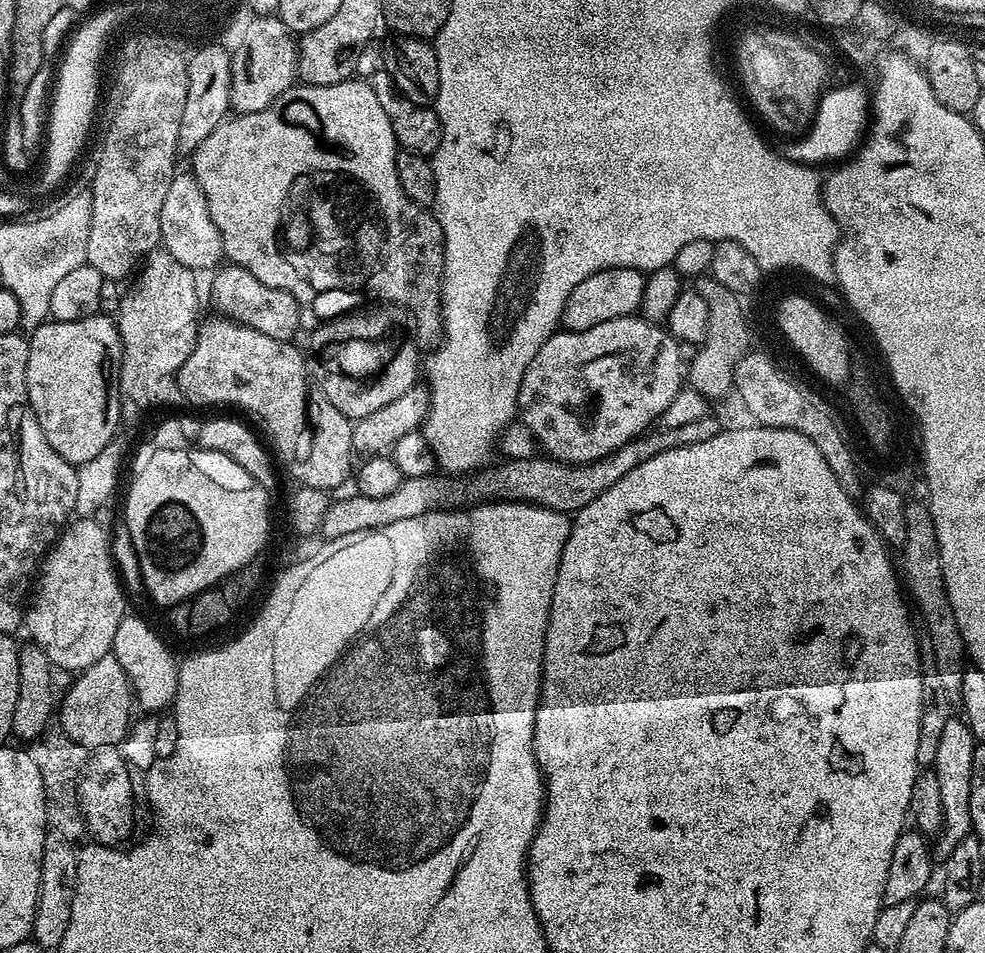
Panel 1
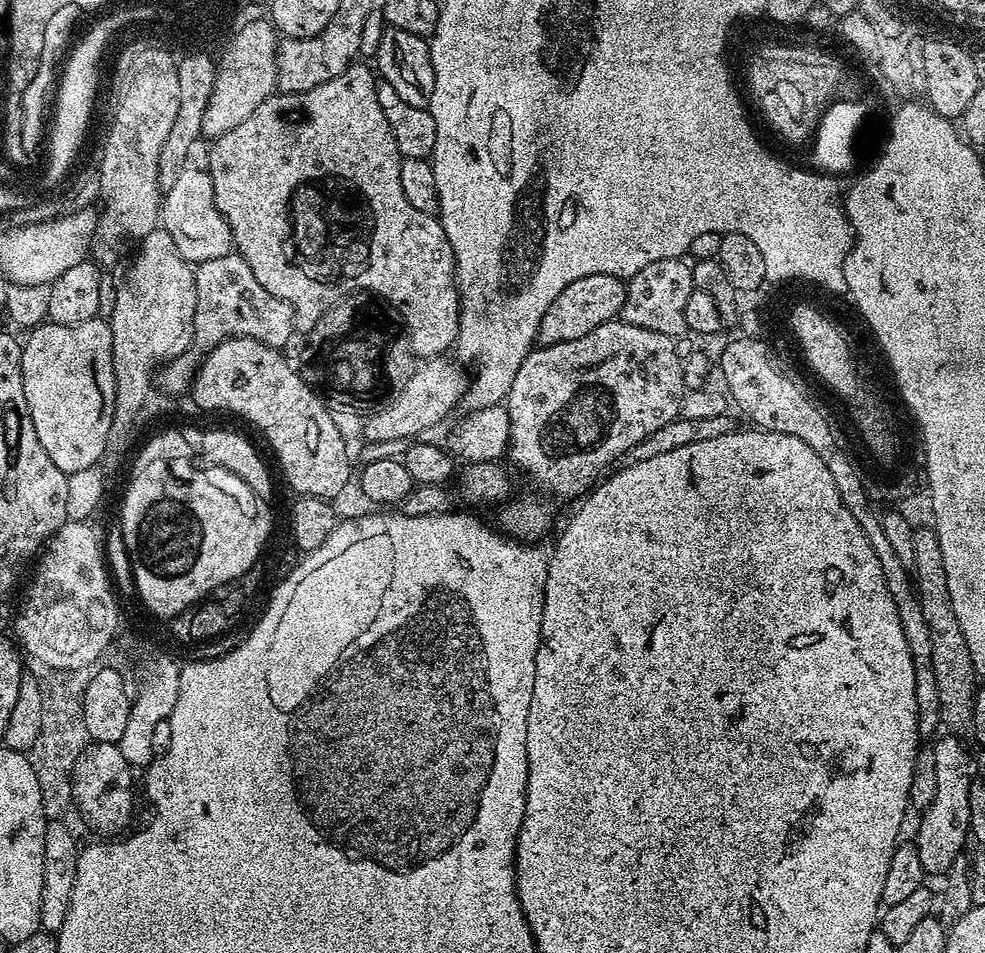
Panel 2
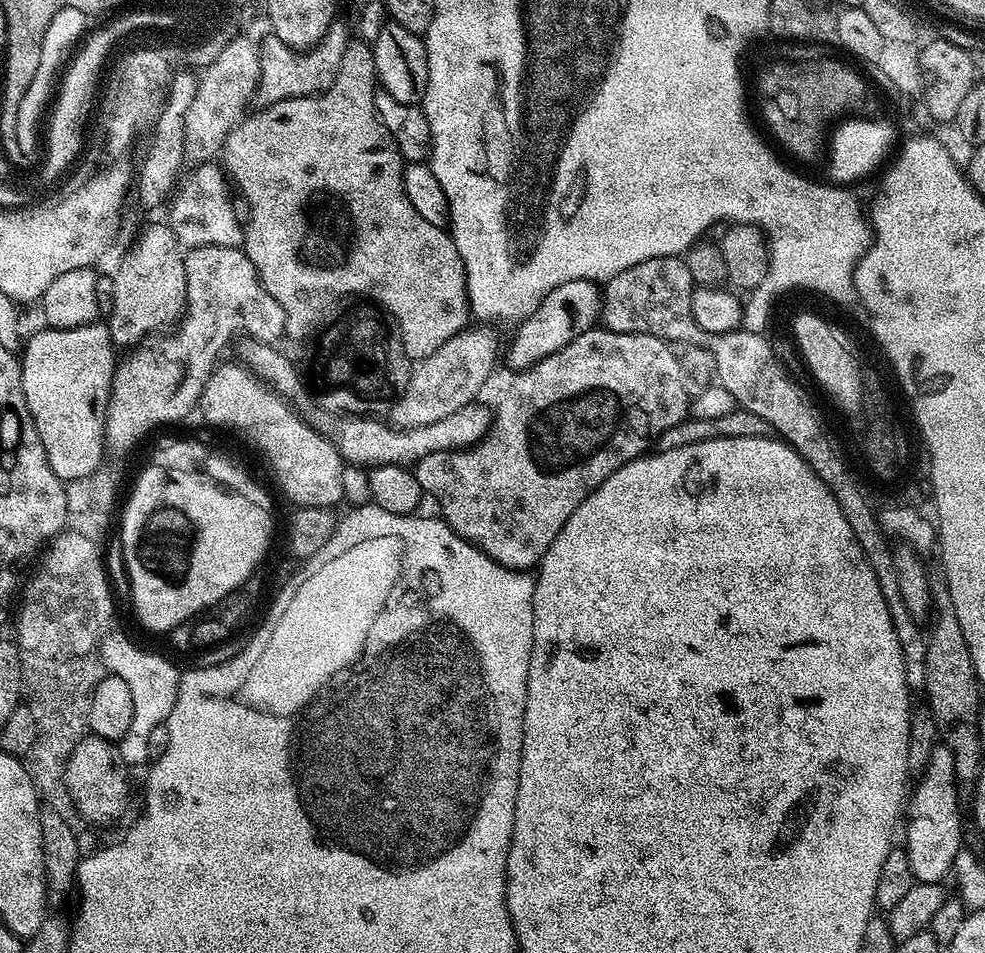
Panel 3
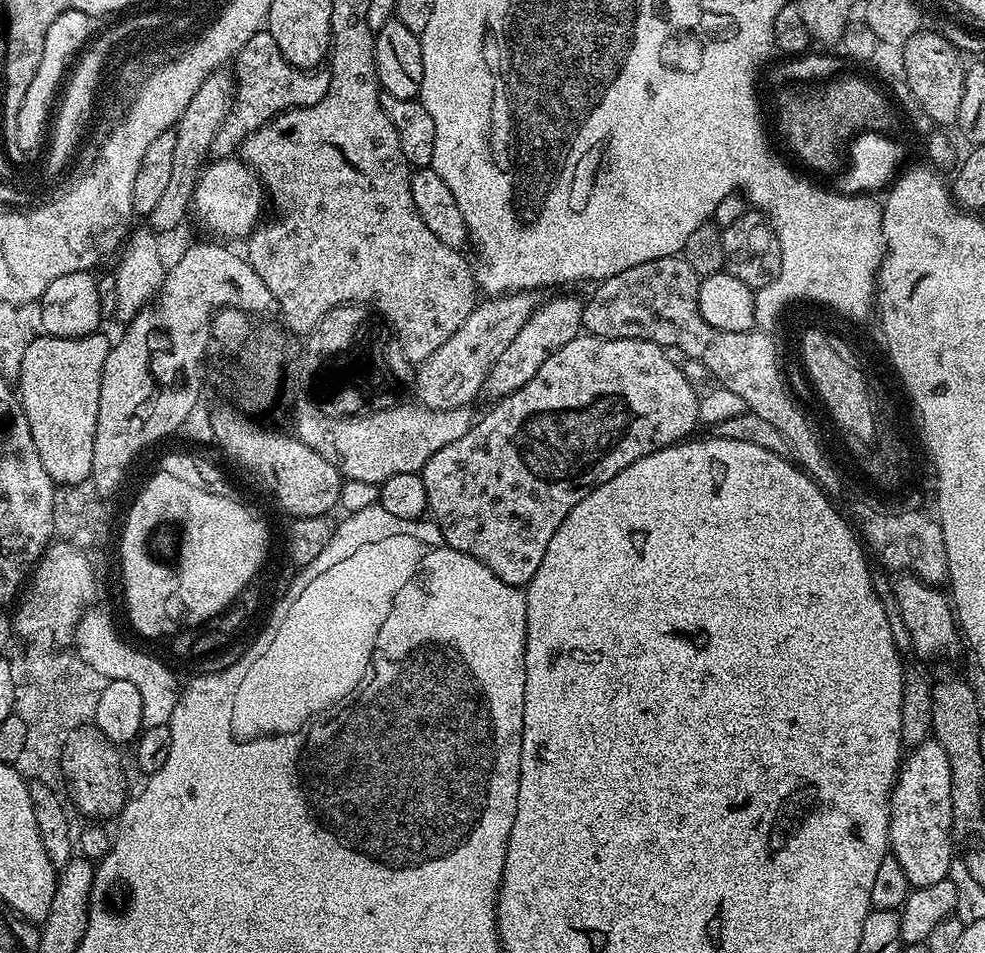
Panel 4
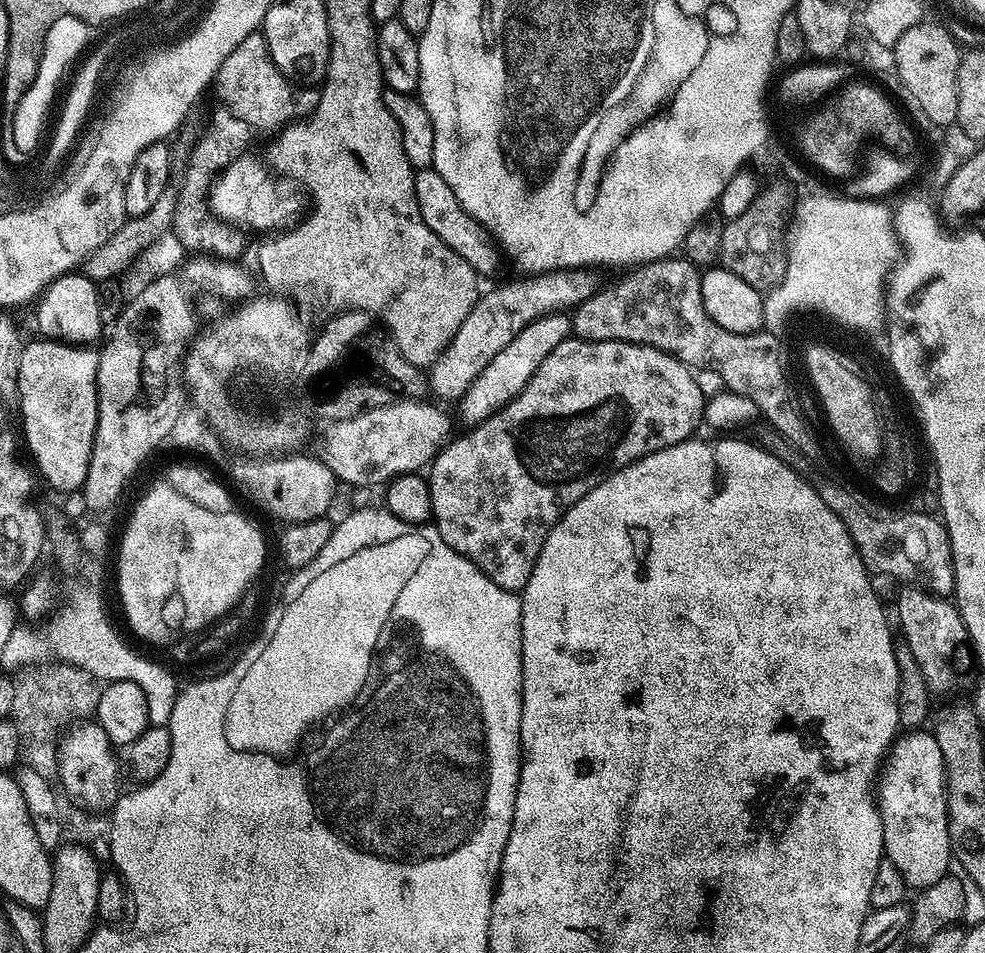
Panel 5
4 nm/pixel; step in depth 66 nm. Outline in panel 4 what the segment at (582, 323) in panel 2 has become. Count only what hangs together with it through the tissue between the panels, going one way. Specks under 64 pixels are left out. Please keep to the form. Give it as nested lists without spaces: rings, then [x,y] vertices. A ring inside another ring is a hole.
[[[556,296],[553,300],[546,301],[545,304],[543,301],[532,313],[526,326],[518,330],[514,342],[510,342],[506,350],[502,350],[502,358],[498,358],[498,362],[494,362],[494,366],[488,371],[487,391],[496,392],[497,397],[509,396],[514,394],[514,390],[526,386],[526,382],[530,382],[530,378],[538,374],[538,366],[542,366],[542,362],[546,362],[550,354],[554,354],[559,348],[566,346],[566,342],[581,335],[580,319],[583,313],[584,300],[581,297]]]

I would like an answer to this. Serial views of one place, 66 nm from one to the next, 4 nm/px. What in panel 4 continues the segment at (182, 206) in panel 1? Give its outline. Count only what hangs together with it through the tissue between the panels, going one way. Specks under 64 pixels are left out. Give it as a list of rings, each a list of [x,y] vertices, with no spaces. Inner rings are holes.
[[[213,159],[201,171],[196,188],[192,191],[190,208],[194,214],[196,211],[197,218],[210,231],[217,232],[220,236],[236,235],[247,238],[261,223],[260,207],[263,206],[264,200],[266,204],[266,192],[243,159],[235,159],[216,161]]]

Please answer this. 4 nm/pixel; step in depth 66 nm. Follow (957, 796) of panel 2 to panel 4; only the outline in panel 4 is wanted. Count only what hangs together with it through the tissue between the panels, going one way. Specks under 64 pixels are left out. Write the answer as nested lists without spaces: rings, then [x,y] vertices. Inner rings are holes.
[[[935,738],[923,740],[915,745],[912,752],[903,757],[900,770],[896,774],[896,783],[892,786],[892,795],[888,797],[888,843],[890,855],[898,858],[902,871],[906,873],[912,888],[934,886],[934,882],[948,879],[948,871],[954,857],[952,842],[952,807],[950,806],[950,762],[946,750]]]

